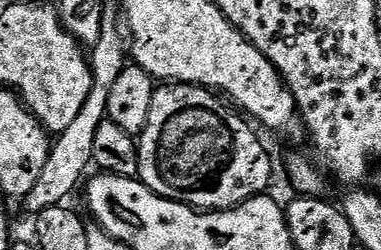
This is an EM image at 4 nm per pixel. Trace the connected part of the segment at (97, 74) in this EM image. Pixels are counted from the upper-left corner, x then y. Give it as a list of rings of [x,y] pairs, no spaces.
[[[111,20],[105,21],[104,27],[100,30],[100,39],[90,50],[90,65],[92,68],[92,91],[82,108],[78,111],[66,132],[55,135],[48,151],[48,159],[42,167],[34,188],[22,200],[22,206],[35,216],[45,211],[46,208],[54,207],[65,203],[66,199],[79,184],[85,175],[89,173],[92,166],[92,153],[94,152],[94,132],[98,132],[98,124],[102,124],[108,117],[107,97],[110,96],[110,88],[114,80],[118,79],[120,73],[126,67],[126,42],[120,39],[116,26]]]

